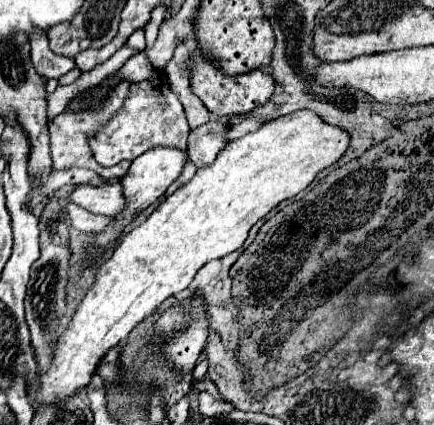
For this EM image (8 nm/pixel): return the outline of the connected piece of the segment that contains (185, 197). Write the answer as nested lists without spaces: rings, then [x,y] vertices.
[[[295,111],[293,115],[283,115],[279,119],[263,123],[261,129],[257,129],[255,133],[231,141],[217,155],[213,165],[201,167],[191,179],[191,183],[183,185],[173,195],[165,197],[157,211],[153,211],[153,215],[143,225],[127,233],[127,237],[115,249],[113,257],[101,267],[95,285],[87,291],[77,313],[73,315],[73,323],[59,337],[55,359],[49,371],[39,377],[37,403],[55,403],[85,389],[91,381],[91,375],[99,359],[119,341],[123,341],[139,321],[149,317],[167,297],[187,289],[195,273],[207,261],[237,251],[247,239],[249,229],[261,217],[265,217],[281,201],[303,191],[317,177],[319,171],[339,161],[347,149],[349,135],[345,135],[341,127],[323,123],[323,119],[313,111]]]

